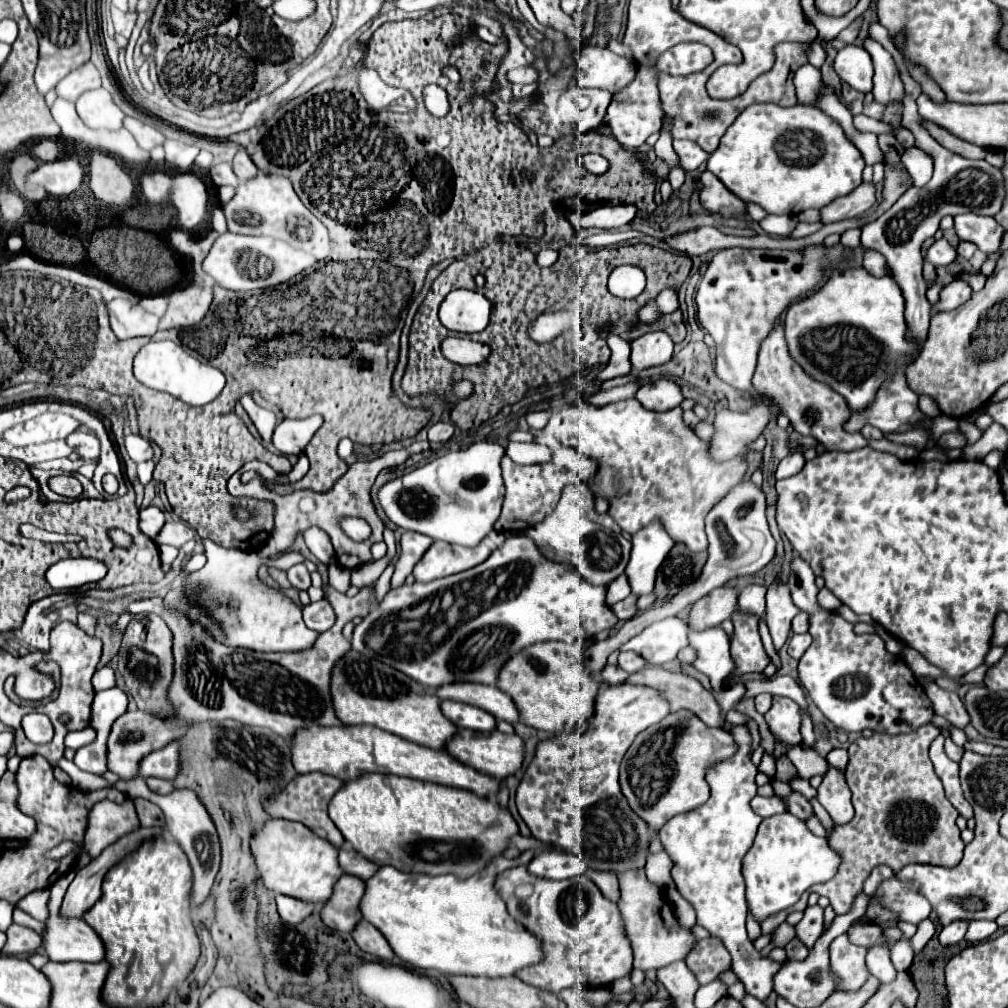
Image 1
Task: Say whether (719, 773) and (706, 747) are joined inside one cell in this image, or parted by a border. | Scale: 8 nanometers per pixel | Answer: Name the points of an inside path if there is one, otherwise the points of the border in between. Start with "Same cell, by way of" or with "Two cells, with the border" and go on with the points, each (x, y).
Two cells, with the border (699, 807), (704, 805), (710, 797), (710, 787), (705, 779), (706, 770), (711, 765), (727, 759), (736, 751), (735, 740), (728, 731)

